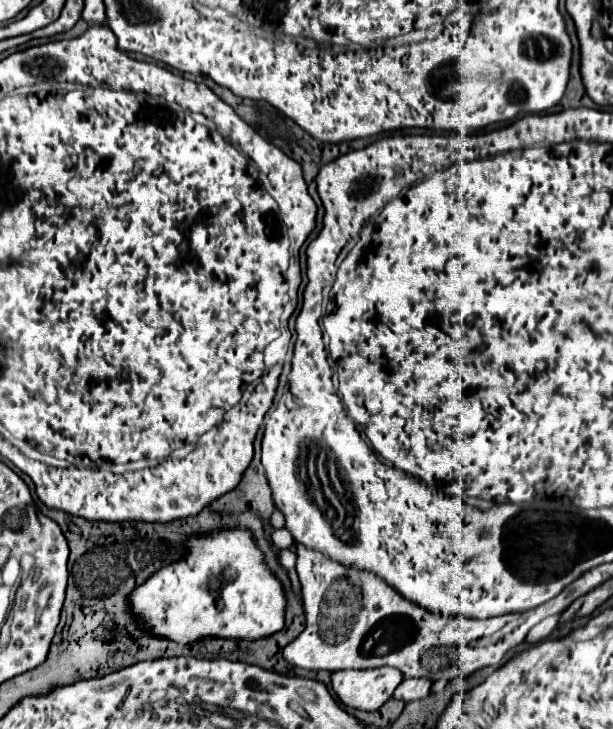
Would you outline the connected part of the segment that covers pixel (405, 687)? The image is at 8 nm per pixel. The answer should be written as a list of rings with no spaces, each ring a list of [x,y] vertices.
[[[410,678],[402,680],[402,684],[394,690],[394,698],[402,702],[412,702],[412,700],[422,700],[430,694],[430,684],[426,678]]]

